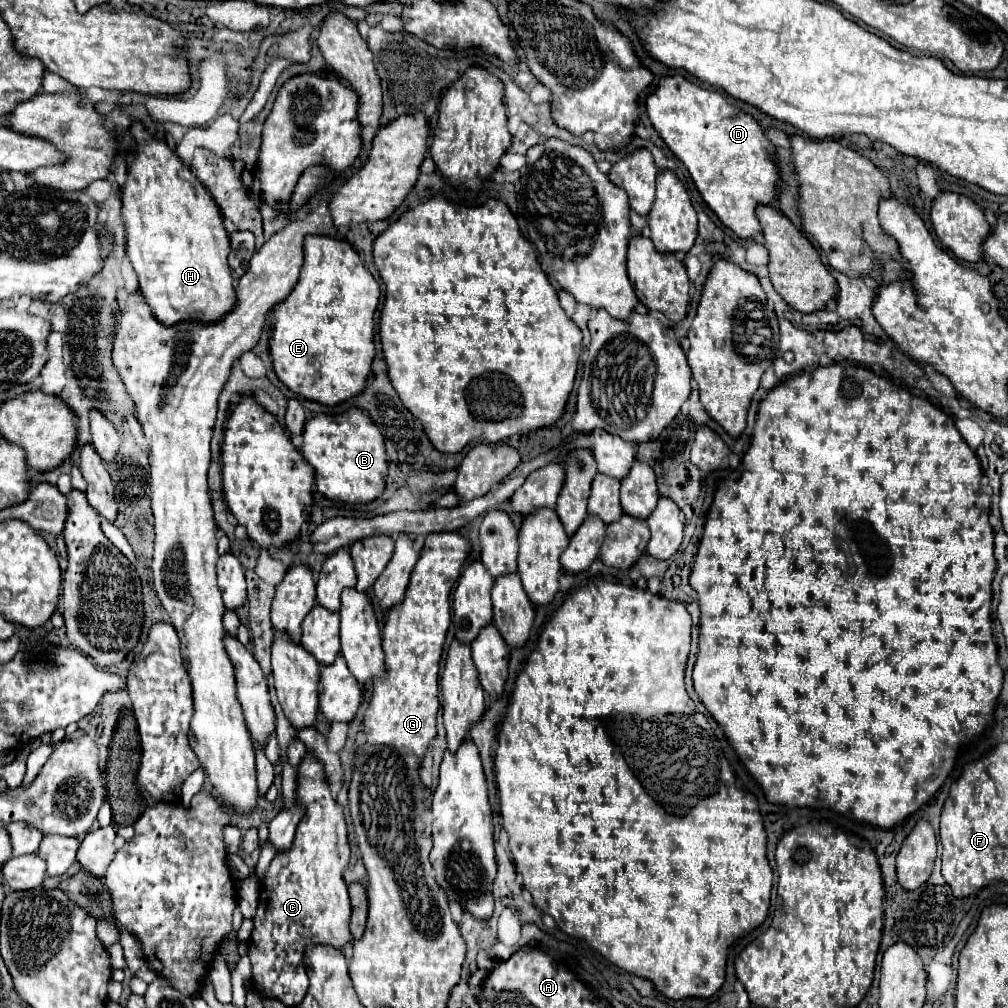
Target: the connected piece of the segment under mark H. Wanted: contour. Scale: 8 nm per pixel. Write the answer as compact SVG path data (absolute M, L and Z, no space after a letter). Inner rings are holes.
M134 124L132 134L138 142L138 152L128 168L122 196L122 214L128 234L126 252L138 274L144 300L148 302L156 320L160 320L164 326L174 326L186 320L214 324L230 314L236 306L234 278L226 260L230 252L230 240L222 224L222 214L216 202L210 198L208 190L204 190L194 172L180 162L178 154L174 154L166 142L152 138L142 124Z

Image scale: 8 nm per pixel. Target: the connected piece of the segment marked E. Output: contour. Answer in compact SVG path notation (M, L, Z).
M308 236L304 240L304 266L298 284L288 298L274 308L274 328L270 338L270 352L274 358L274 372L282 384L304 400L324 406L336 406L364 390L364 382L372 370L376 356L374 342L374 314L380 302L380 288L374 276L364 268L360 256L342 238Z

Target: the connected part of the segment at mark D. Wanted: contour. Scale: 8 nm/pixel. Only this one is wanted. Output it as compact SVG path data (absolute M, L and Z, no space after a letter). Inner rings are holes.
M680 74L660 80L654 94L646 98L646 112L650 116L652 126L666 142L666 146L688 168L702 200L710 206L718 220L726 228L730 228L740 240L754 240L754 236L760 234L756 208L778 200L776 150L770 144L770 140L766 140L762 126L750 114L744 114L740 108L728 104L728 100L722 94L702 90Z

